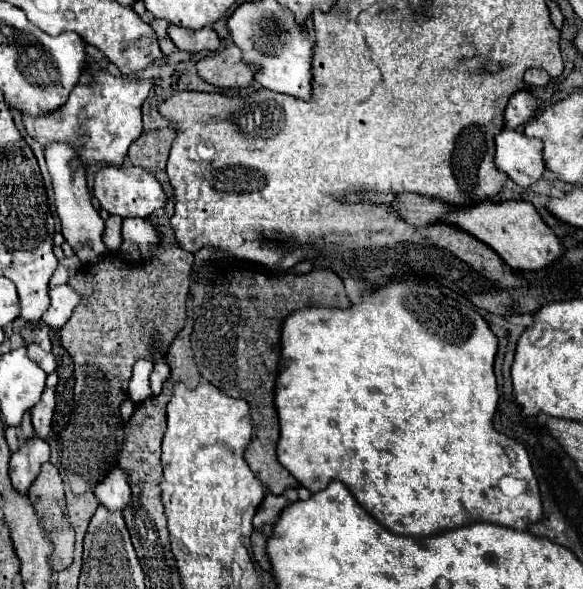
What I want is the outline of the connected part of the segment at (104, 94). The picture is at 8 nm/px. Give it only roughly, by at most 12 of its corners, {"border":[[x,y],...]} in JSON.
{"border":[[90,69],[64,107],[24,117],[72,167],[118,167],[142,135],[152,81]]}

